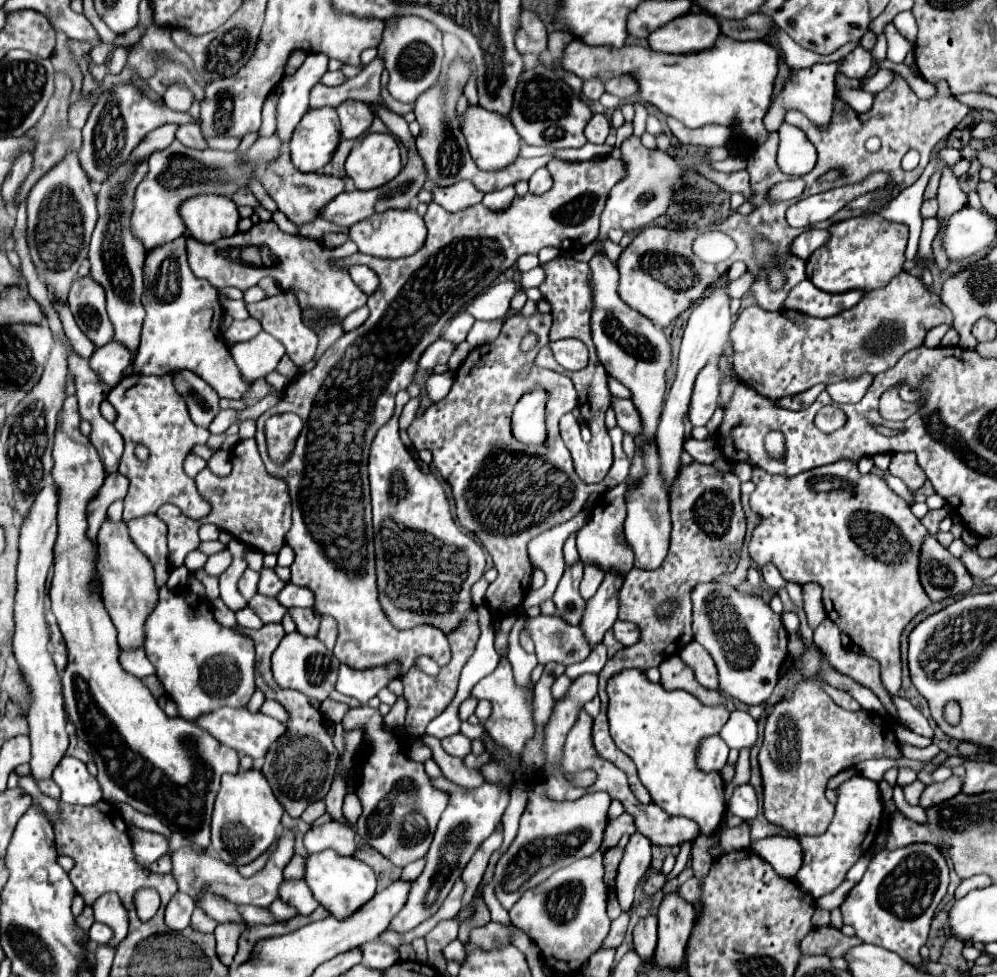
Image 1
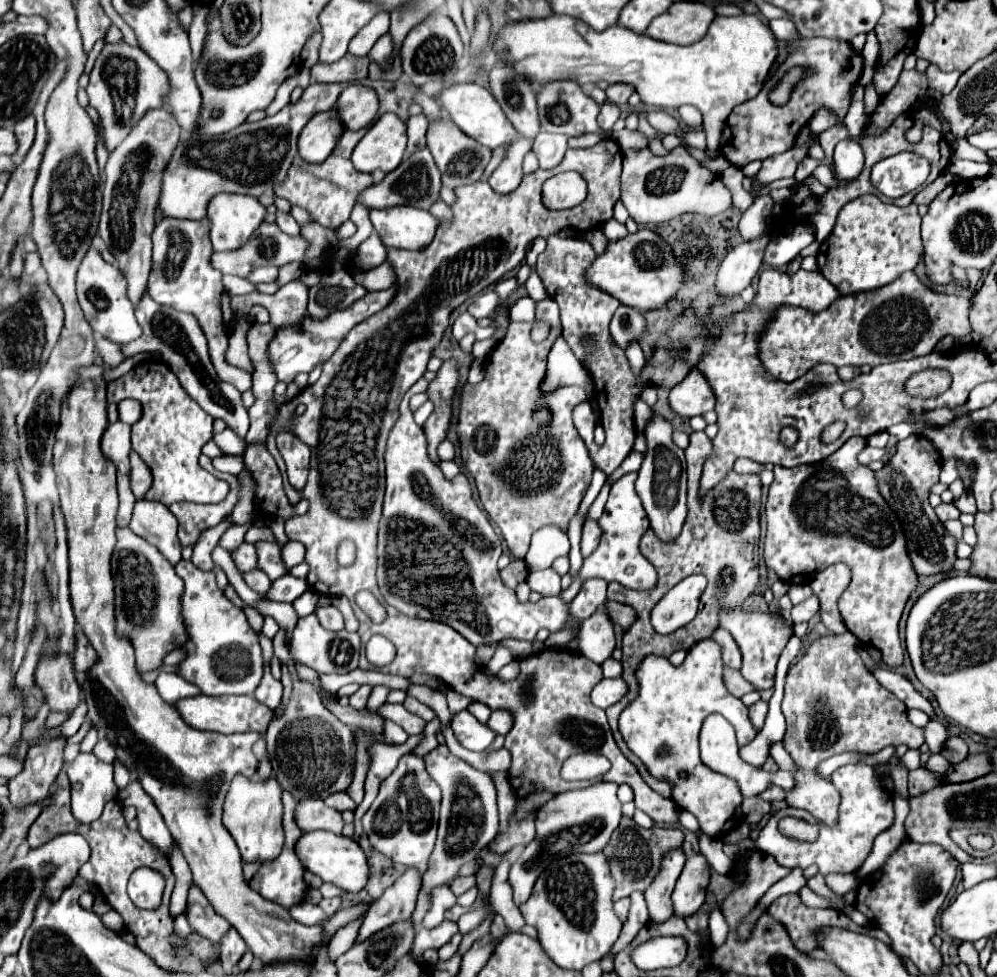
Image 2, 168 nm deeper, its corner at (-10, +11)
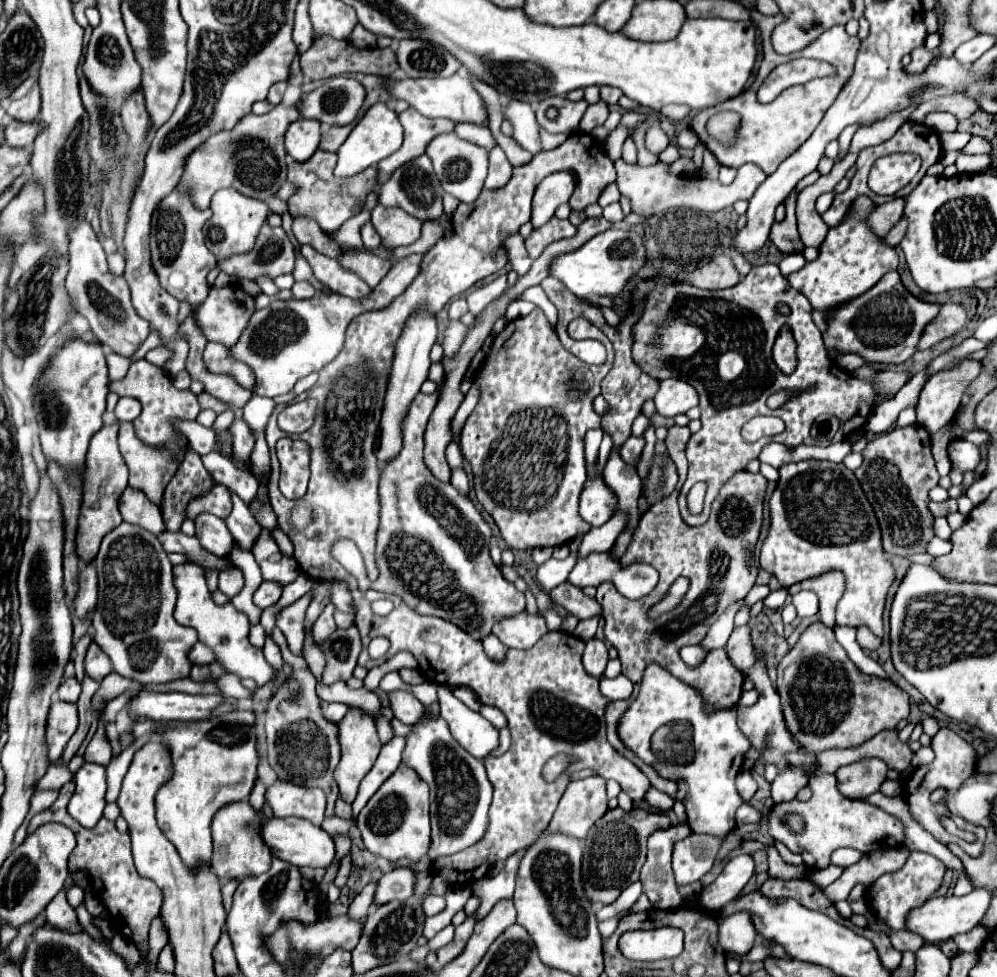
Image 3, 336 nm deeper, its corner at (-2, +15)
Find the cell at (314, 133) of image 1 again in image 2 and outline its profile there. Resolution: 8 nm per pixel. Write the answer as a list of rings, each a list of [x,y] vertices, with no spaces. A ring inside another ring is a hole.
[[[335,109],[317,113],[299,135],[299,157],[307,163],[323,163],[343,133],[343,125]]]

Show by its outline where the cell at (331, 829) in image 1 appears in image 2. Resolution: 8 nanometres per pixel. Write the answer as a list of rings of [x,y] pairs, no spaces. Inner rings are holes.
[[[307,799],[307,801],[299,801],[297,809],[295,809],[295,821],[303,831],[315,831],[315,829],[323,829],[323,831],[331,831],[331,833],[341,833],[343,829],[343,819],[341,813],[327,807],[323,799]]]

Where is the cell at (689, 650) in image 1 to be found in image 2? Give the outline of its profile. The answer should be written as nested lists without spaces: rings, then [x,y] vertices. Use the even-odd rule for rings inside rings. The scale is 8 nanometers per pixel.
[[[717,629],[713,639],[717,643],[721,643],[723,647],[723,663],[731,669],[741,669],[741,653],[739,653],[739,645],[735,645],[735,639],[731,637],[731,633],[727,633],[725,629]]]

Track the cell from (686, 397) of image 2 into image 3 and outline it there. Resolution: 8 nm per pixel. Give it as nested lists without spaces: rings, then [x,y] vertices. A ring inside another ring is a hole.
[[[665,379],[655,395],[657,413],[663,417],[675,417],[679,413],[687,413],[691,407],[699,405],[697,391],[681,379]]]

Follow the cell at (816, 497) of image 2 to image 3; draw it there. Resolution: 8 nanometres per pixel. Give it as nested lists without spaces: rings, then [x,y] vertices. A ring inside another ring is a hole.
[[[815,459],[783,465],[779,469],[777,487],[769,499],[769,517],[771,523],[759,557],[761,567],[775,575],[785,589],[807,577],[825,573],[827,569],[841,569],[845,573],[845,593],[837,603],[837,625],[869,627],[877,637],[883,637],[883,609],[887,593],[895,581],[895,569],[889,557],[885,557],[881,527],[855,473],[843,463]]]

